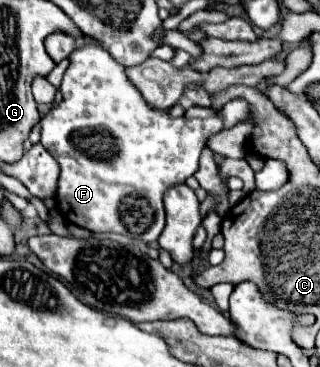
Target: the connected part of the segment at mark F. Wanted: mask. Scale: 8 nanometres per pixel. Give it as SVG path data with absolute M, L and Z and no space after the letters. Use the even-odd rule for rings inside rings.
M76 46L70 54L70 66L64 74L64 80L60 84L60 92L64 96L64 100L60 104L56 104L42 120L40 120L40 144L58 160L62 172L60 172L60 180L58 180L58 190L56 190L56 208L60 212L60 216L70 222L70 224L76 224L80 228L86 228L90 232L116 232L116 234L124 234L124 236L130 236L134 240L144 240L144 242L156 242L158 236L162 234L164 230L164 204L162 204L162 198L164 198L164 192L174 186L174 184L182 184L186 182L188 176L192 176L196 170L198 170L198 158L200 158L200 152L202 148L206 146L208 138L218 134L220 130L224 130L222 126L222 120L214 114L210 118L172 118L168 114L168 110L158 110L154 106L150 106L142 94L136 90L136 86L126 78L126 68L120 66L118 62L114 62L114 58L110 58L110 54L106 54L106 50L102 50L100 46Z

